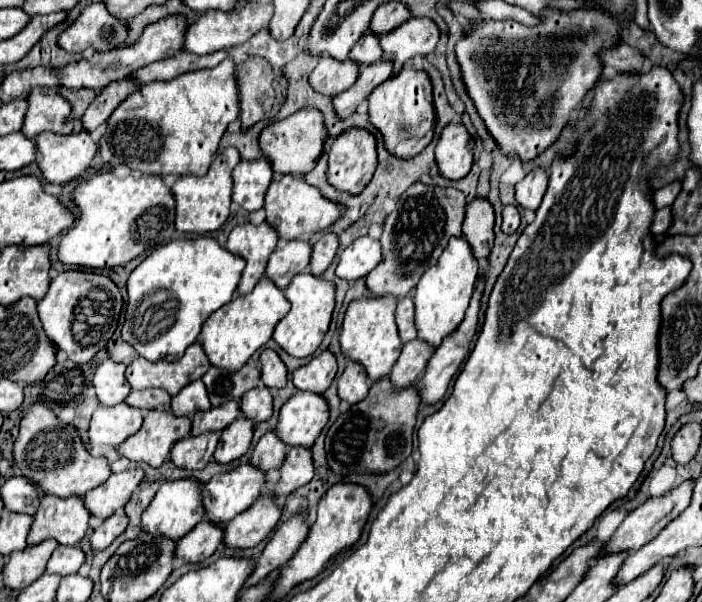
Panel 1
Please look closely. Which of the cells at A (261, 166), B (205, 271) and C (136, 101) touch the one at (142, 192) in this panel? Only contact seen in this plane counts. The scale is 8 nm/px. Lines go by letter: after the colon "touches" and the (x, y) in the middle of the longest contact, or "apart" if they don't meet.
A: apart
B: touches (162, 245)
C: touches (148, 174)

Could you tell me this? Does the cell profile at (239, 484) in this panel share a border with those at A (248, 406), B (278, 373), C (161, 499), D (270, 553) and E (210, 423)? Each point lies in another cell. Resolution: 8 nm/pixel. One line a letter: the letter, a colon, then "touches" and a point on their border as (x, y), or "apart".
A: apart
B: apart
C: touches (201, 502)
D: apart
E: apart

